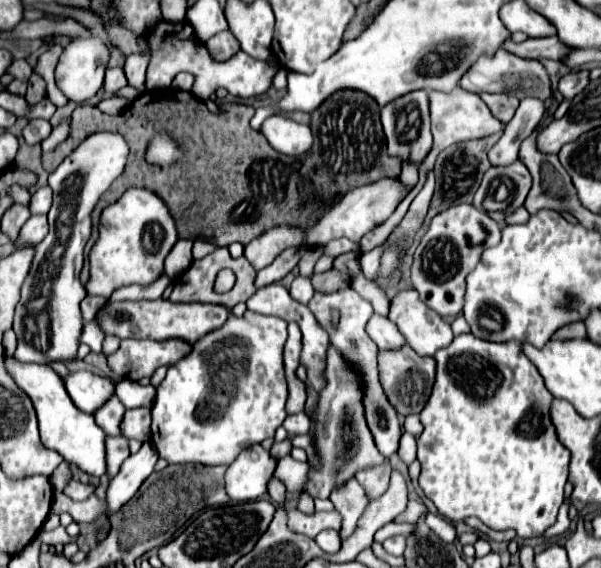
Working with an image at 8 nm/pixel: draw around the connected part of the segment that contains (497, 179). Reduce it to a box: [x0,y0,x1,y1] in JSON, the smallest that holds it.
[473,160,531,220]

